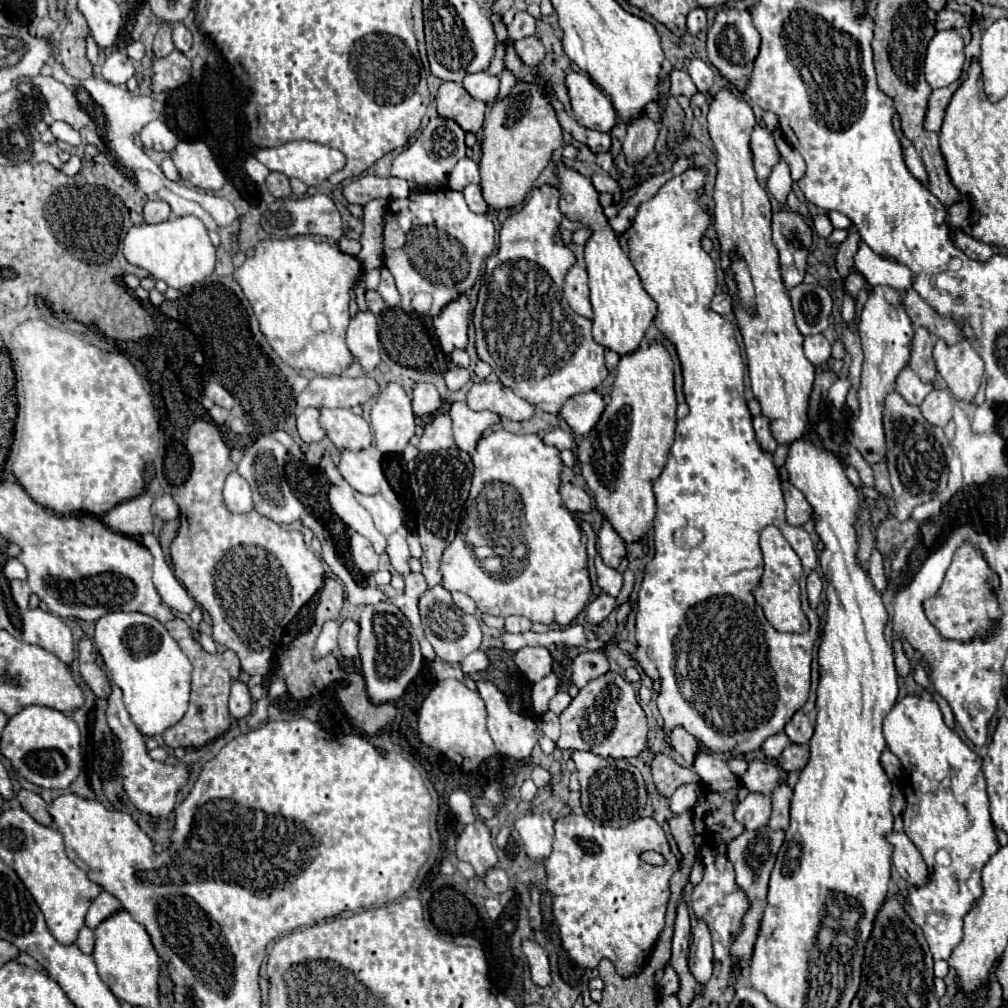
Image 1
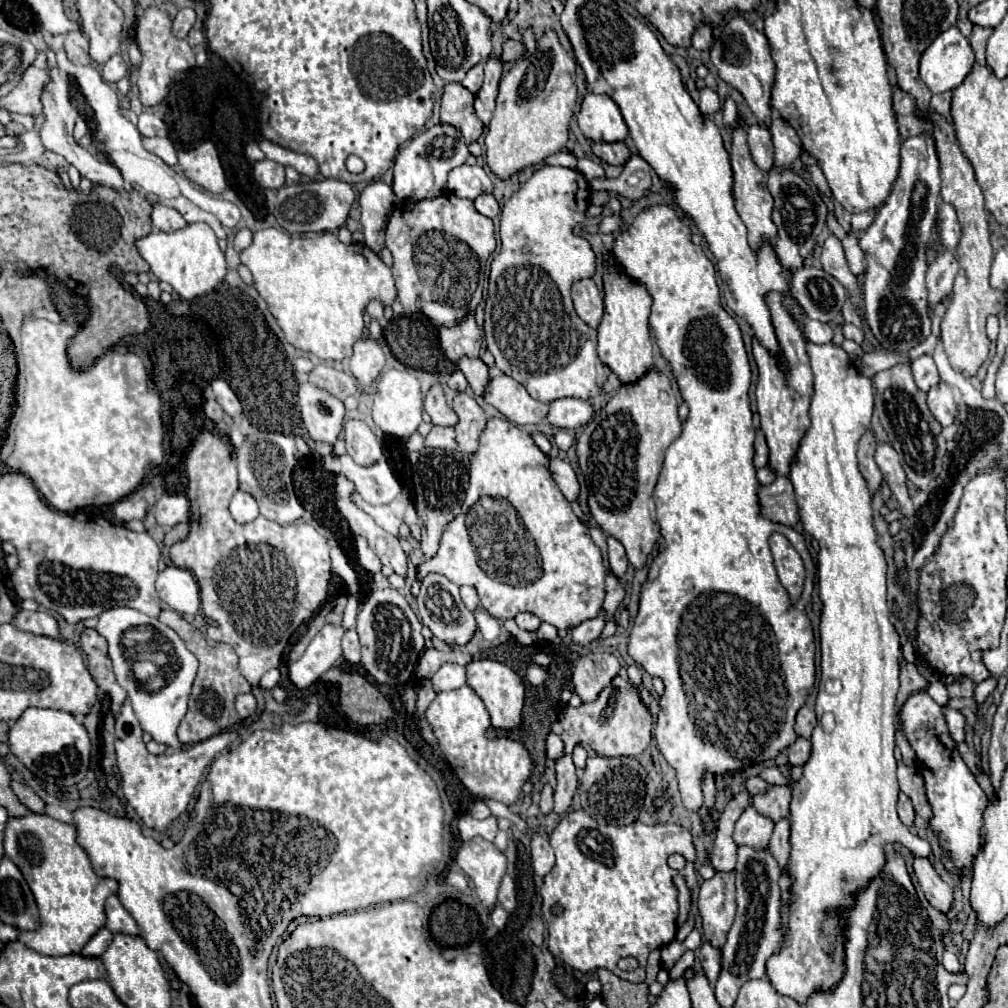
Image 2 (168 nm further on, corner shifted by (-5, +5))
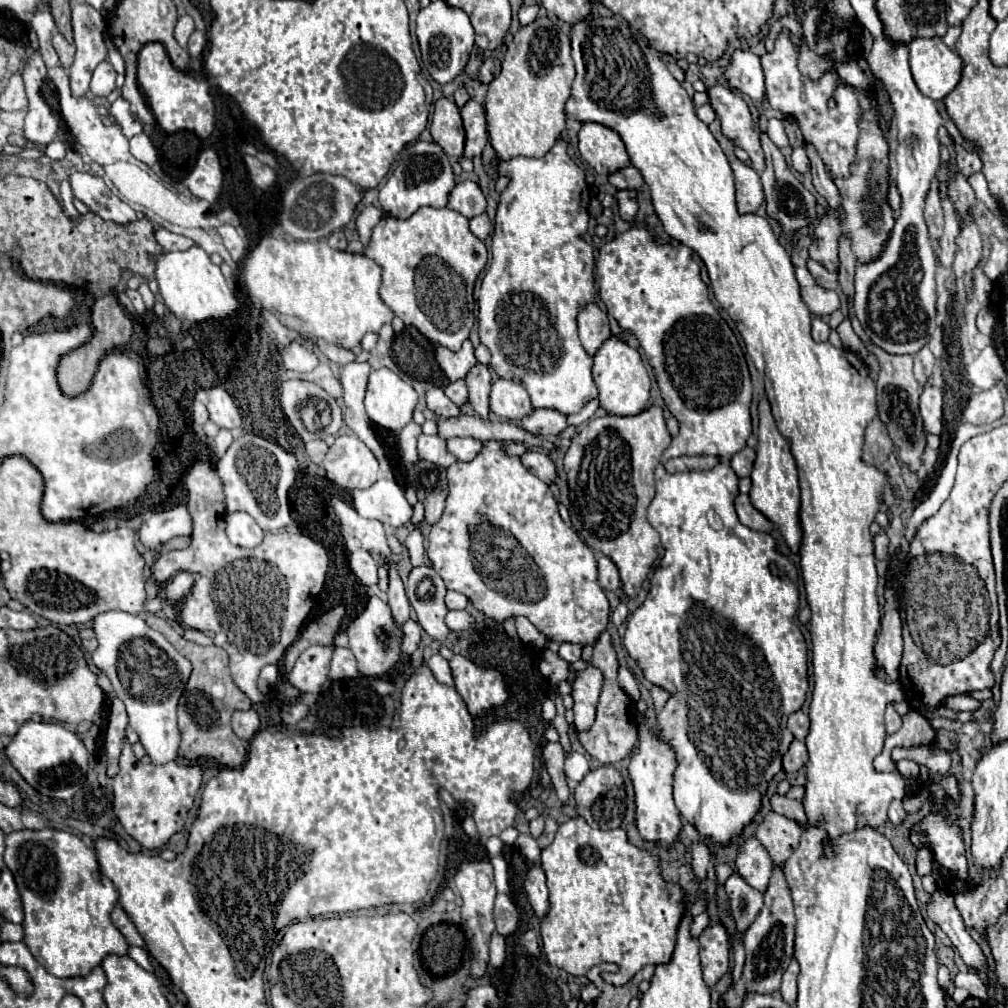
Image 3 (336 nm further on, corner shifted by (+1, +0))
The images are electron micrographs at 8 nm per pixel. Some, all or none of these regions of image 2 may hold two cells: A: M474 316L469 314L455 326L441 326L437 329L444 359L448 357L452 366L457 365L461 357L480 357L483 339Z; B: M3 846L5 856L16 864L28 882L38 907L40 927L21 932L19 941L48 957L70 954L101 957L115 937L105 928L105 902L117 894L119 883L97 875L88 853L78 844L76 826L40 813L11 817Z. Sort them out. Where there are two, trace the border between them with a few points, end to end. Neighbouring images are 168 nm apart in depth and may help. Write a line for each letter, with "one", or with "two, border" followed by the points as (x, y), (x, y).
A: one
B: two, border (104, 928), (83, 947), (81, 953)

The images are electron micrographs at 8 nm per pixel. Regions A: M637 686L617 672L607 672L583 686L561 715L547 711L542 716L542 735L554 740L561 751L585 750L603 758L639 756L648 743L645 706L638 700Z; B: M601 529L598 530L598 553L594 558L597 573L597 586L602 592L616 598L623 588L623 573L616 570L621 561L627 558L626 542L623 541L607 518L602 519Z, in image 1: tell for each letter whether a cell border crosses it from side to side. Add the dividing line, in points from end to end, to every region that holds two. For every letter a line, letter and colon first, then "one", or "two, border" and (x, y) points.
A: two, border (560, 715), (560, 732), (556, 742)
B: two, border (599, 553), (601, 560), (606, 565), (616, 568)

